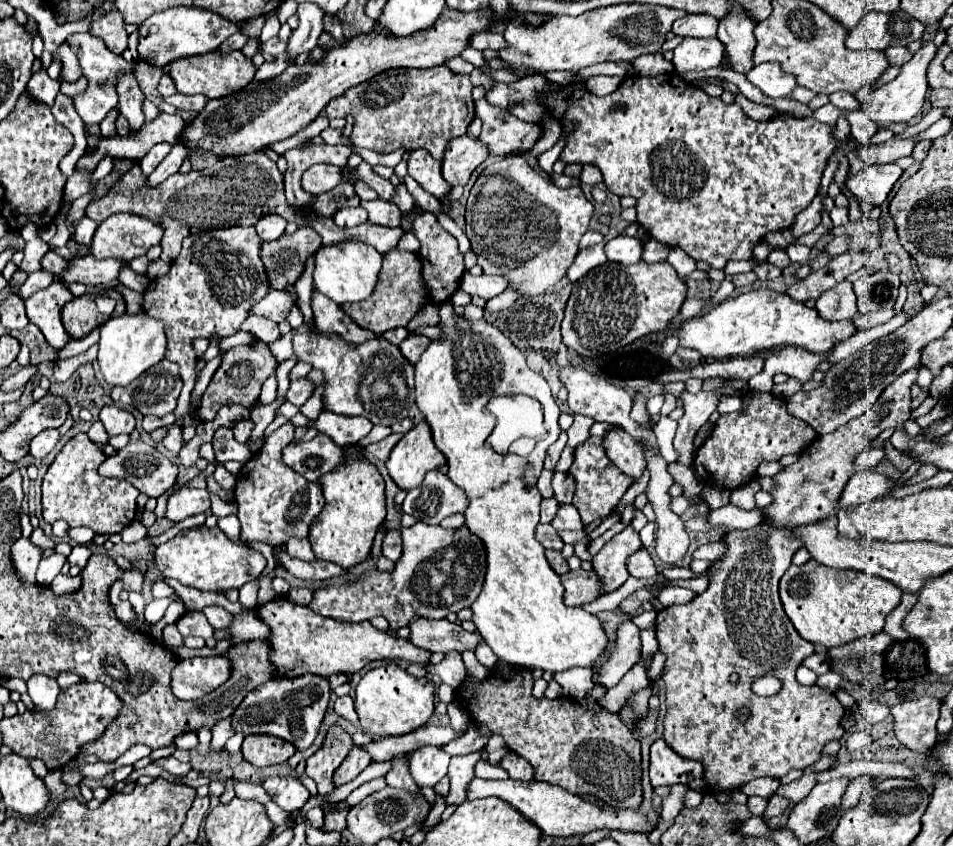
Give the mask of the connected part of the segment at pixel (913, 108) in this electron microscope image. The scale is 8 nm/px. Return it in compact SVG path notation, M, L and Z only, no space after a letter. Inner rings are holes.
M933 40L923 42L923 46L913 54L913 58L901 66L899 76L895 80L891 80L889 84L883 84L881 88L877 88L873 92L873 102L867 108L867 116L871 120L875 120L879 124L879 128L887 128L891 122L909 122L923 106L925 102L925 94L929 90L929 82L927 82L927 70L931 60L937 54L937 46L933 44Z

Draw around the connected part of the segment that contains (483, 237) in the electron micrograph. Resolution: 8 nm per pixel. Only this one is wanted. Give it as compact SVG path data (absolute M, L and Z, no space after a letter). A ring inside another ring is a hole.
M501 158L501 160L495 160L491 162L477 178L477 182L473 184L471 188L471 194L469 194L469 200L467 200L467 238L471 240L471 248L477 256L477 264L483 268L483 274L497 274L497 276L503 276L507 278L509 282L509 288L515 288L519 296L541 296L545 294L549 288L553 288L561 278L565 278L565 272L569 270L569 266L573 264L577 252L579 252L579 240L581 236L589 230L589 222L593 218L593 204L583 196L581 188L555 188L553 184L549 184L547 180L543 180L531 166L527 166L527 162L523 158Z

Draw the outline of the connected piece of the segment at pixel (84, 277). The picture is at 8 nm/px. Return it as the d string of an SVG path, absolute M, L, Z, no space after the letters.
M91 254L75 256L75 258L69 258L67 262L69 262L69 272L65 272L61 280L67 284L81 282L85 286L113 282L119 274L119 268L123 266L121 260L97 260Z

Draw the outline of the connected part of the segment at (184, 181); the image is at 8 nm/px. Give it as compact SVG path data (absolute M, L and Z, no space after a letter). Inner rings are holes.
M253 152L245 156L227 156L215 162L211 168L189 172L189 174L173 174L169 180L165 180L159 186L149 186L147 176L141 172L139 162L133 162L133 166L109 188L107 194L93 200L85 216L101 224L109 214L117 212L129 212L143 216L163 228L163 240L161 240L161 260L173 262L181 252L181 242L185 236L193 234L195 228L199 230L211 230L211 228L229 228L229 226L255 226L257 220L265 214L277 214L283 216L287 222L295 222L299 228L307 226L307 212L319 218L333 218L333 212L337 208L353 208L357 194L347 192L347 184L341 184L333 188L331 192L325 192L321 196L313 196L313 202L297 208L289 206L285 198L285 182L283 174L275 166L273 160L269 160L263 152ZM349 204L353 206L347 206Z

